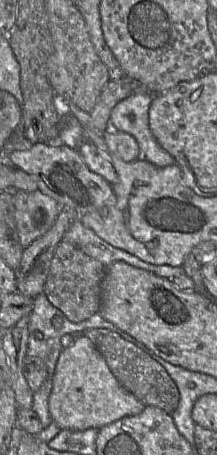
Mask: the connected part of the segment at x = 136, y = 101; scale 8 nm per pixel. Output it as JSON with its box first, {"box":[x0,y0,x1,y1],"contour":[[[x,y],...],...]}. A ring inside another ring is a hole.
{"box":[110,92,176,167],"contour":[[[136,92],[120,101],[112,110],[110,126],[113,131],[132,135],[139,145],[138,160],[148,161],[157,167],[176,164],[174,157],[161,147],[149,126],[149,109],[154,96]]]}

